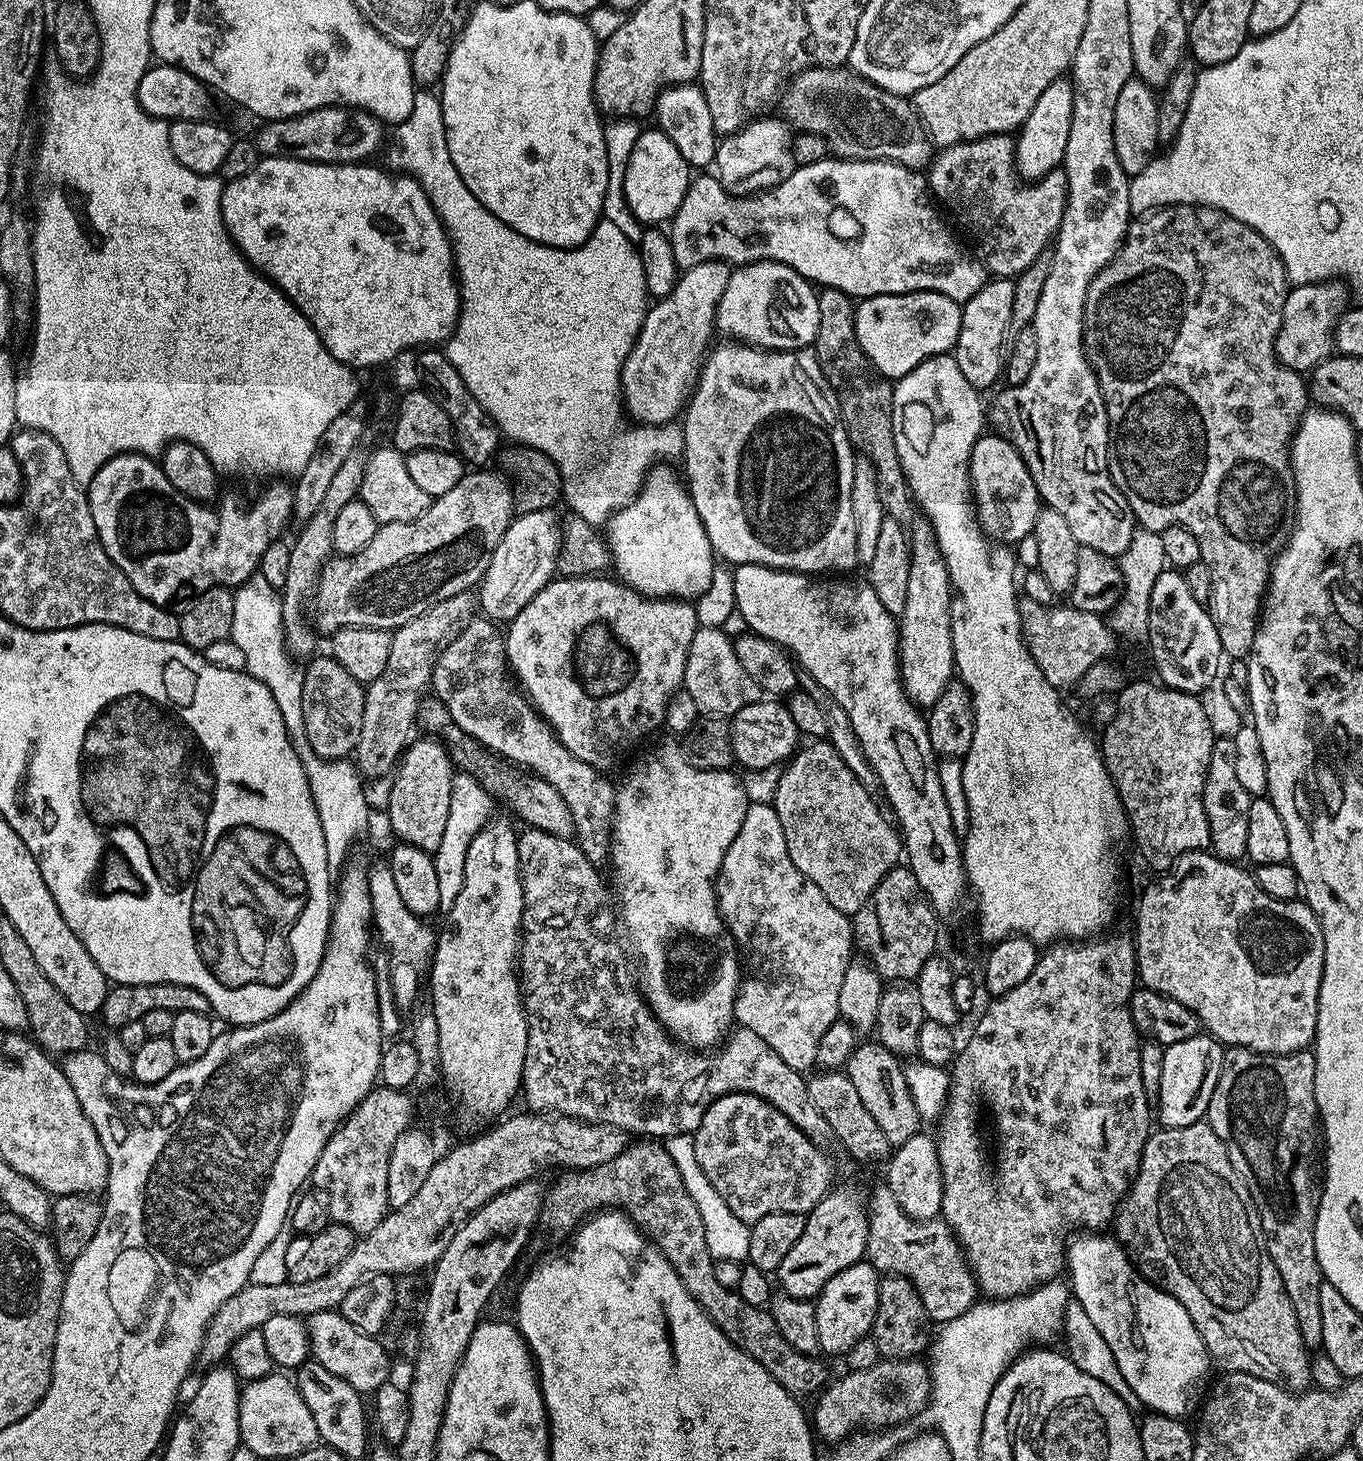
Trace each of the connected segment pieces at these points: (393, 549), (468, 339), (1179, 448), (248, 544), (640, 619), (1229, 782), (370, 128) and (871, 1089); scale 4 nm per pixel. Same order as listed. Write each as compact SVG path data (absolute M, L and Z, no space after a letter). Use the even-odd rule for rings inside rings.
M469 471L454 490L435 497L432 505L412 524L381 524L370 546L353 556L333 555L320 571L314 597L314 623L321 633L331 634L339 628L386 628L395 630L418 618L430 606L459 592L475 589L490 566L490 558L508 525L514 519L512 486L499 471Z
M432 90L417 91L414 98L414 110L410 118L406 118L401 124L395 125L396 137L387 145L388 160L396 167L395 171L400 174L412 176L422 186L426 198L434 206L438 218L444 224L444 229L448 232L448 240L452 244L452 262L456 270L456 278L460 285L460 313L456 319L456 329L446 341L446 355L448 361L458 370L462 382L466 382L466 390L478 398L478 406L490 414L490 418L495 422L497 428L509 441L525 448L536 448L546 458L558 466L560 476L564 480L563 499L568 500L568 504L573 513L581 516L586 522L595 526L607 525L609 518L616 513L619 508L625 508L629 502L636 498L640 485L644 483L645 476L653 467L654 461L648 456L656 456L660 452L660 432L656 426L636 426L633 432L628 432L625 436L616 436L616 431L620 428L620 412L622 416L622 393L620 390L620 371L638 338L638 334L644 325L644 319L650 307L650 297L646 286L646 274L642 270L640 253L637 245L614 222L603 218L596 223L596 229L590 234L590 238L579 248L551 248L545 244L534 242L518 230L506 226L502 218L494 218L474 194L470 194L466 182L462 182L462 174L454 166L454 158L450 158L450 150L446 146L446 126L442 122L442 106L439 95Z
M1174 204L1166 208L1158 208L1154 212L1149 212L1141 215L1139 218L1133 219L1128 225L1128 233L1124 239L1124 245L1118 250L1116 257L1093 278L1086 290L1084 352L1088 355L1089 360L1091 360L1093 368L1096 369L1098 386L1102 390L1102 398L1106 406L1106 418L1108 419L1108 473L1111 474L1112 481L1116 483L1120 493L1126 498L1135 523L1141 529L1160 533L1164 528L1181 524L1183 528L1190 530L1190 534L1194 534L1194 538L1198 538L1201 561L1207 564L1212 575L1212 596L1208 599L1206 607L1208 613L1212 615L1214 626L1218 630L1218 642L1220 643L1221 653L1233 660L1243 660L1252 652L1254 638L1256 637L1256 626L1262 619L1262 605L1268 591L1272 562L1276 559L1277 552L1284 547L1284 541L1287 540L1289 532L1292 531L1296 510L1296 483L1292 480L1290 445L1292 435L1296 433L1296 427L1300 425L1300 421L1303 420L1305 412L1310 407L1310 393L1305 377L1301 373L1290 370L1286 365L1281 364L1276 356L1276 335L1282 326L1282 306L1288 297L1289 287L1290 281L1284 273L1284 263L1280 261L1280 255L1276 253L1276 249L1270 246L1270 242L1266 242L1266 238L1262 238L1262 234L1258 234L1250 226L1238 222L1238 218L1234 218L1225 212L1219 212L1217 208L1206 208L1199 204Z
M123 452L103 464L86 486L86 495L98 538L118 570L130 578L130 586L160 608L172 606L175 600L191 601L211 588L235 590L257 575L266 546L281 539L292 515L292 484L276 478L260 492L257 500L247 504L240 496L228 496L220 516L207 503L183 496L166 478L159 463L141 452Z
M603 575L593 576L576 576L553 578L548 581L526 606L507 625L506 635L504 636L504 655L506 657L507 667L511 675L520 679L519 687L522 689L524 696L531 701L532 706L540 713L545 722L552 725L552 731L570 750L572 756L582 758L582 762L592 765L597 770L608 770L612 763L619 758L620 752L627 748L632 748L635 744L640 744L656 727L664 724L664 715L668 709L668 703L672 701L672 695L681 691L684 683L684 671L686 670L686 654L690 650L690 642L694 638L697 630L696 610L695 607L687 600L679 598L653 598L644 596L641 592L636 592L628 587L627 584L619 579L606 579Z
M1217 738L1210 750L1210 766L1202 790L1202 802L1210 826L1210 848L1221 860L1240 862L1248 855L1246 833L1250 819L1250 806L1254 797L1239 780L1234 767L1235 751L1231 738Z
M319 108L301 116L270 120L254 136L261 157L281 156L315 164L359 164L367 161L385 143L385 125L360 108Z
M860 1042L857 1043L854 1054L850 1054L846 1071L850 1082L854 1082L854 1090L858 1090L858 1098L862 1098L862 1106L870 1110L882 1134L886 1134L889 1145L906 1142L906 1138L914 1138L914 1134L921 1131L922 1121L918 1114L918 1106L914 1106L910 1088L906 1086L901 1057L879 1042Z

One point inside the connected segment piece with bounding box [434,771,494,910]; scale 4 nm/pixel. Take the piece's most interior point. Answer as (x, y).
(470, 804)

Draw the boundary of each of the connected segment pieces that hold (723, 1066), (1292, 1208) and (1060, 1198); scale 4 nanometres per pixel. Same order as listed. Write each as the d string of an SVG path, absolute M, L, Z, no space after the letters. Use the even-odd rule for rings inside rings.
M529 827L521 831L518 836L518 858L520 859L520 881L522 882L522 894L524 895L524 913L520 923L520 955L518 957L518 975L522 985L522 995L524 997L524 1012L528 1015L528 1041L526 1042L526 1062L524 1063L524 1078L522 1081L522 1100L529 1104L531 1111L536 1114L559 1114L561 1116L572 1116L576 1120L585 1120L591 1124L609 1124L615 1128L621 1128L629 1134L641 1132L639 1135L644 1138L667 1138L670 1136L687 1136L694 1134L706 1114L706 1110L719 1096L725 1096L731 1092L745 1092L754 1094L766 1102L770 1102L798 1130L802 1130L812 1140L824 1142L832 1136L832 1128L826 1122L826 1118L814 1106L814 1098L810 1098L808 1081L801 1073L796 1072L754 1030L746 1030L737 1027L713 1051L711 1054L701 1054L673 1040L668 1035L667 1028L663 1028L660 1020L652 1013L652 1008L645 1000L643 991L636 988L620 973L620 956L616 953L616 948L612 945L612 935L618 932L618 912L610 899L610 892L604 889L604 880L599 876L597 865L589 860L588 855L580 849L579 844L571 839L556 837L554 834L544 833L540 829Z
M1229 1047L1224 1053L1218 1086L1214 1086L1214 1094L1210 1094L1206 1117L1214 1134L1222 1138L1234 1170L1238 1170L1250 1190L1262 1222L1266 1250L1270 1258L1274 1258L1274 1266L1282 1278L1282 1286L1286 1286L1290 1306L1294 1306L1298 1330L1309 1350L1319 1349L1322 1345L1320 1300L1322 1286L1326 1282L1318 1262L1318 1250L1314 1250L1314 1226L1318 1222L1318 1206L1324 1193L1326 1163L1322 1121L1314 1098L1315 1073L1316 1058L1308 1050L1289 1052L1286 1056L1269 1056L1266 1052L1252 1052L1249 1048Z
M1097 934L1087 940L1074 940L1071 942L1057 942L1047 950L1039 953L1034 970L1030 974L1030 978L1026 978L1026 982L1022 982L1019 986L1014 986L1014 990L1010 990L1010 994L1002 994L995 997L991 1001L992 1005L984 1012L984 1017L976 1024L976 1029L972 1032L972 1037L968 1041L963 1041L962 1047L959 1049L958 1055L950 1068L950 1083L948 1085L948 1105L944 1107L944 1115L938 1121L940 1129L934 1132L936 1142L936 1153L938 1154L938 1162L942 1166L942 1206L940 1207L940 1216L948 1223L948 1229L956 1235L956 1241L960 1243L960 1248L964 1252L964 1258L968 1262L968 1269L972 1272L972 1277L976 1279L979 1291L985 1297L993 1300L1008 1300L1011 1296L1024 1296L1027 1292L1033 1292L1040 1285L1057 1279L1065 1271L1066 1268L1066 1241L1069 1239L1073 1230L1104 1230L1104 1228L1113 1223L1116 1209L1120 1207L1120 1201L1132 1186L1132 1179L1138 1174L1138 1166L1142 1158L1142 1150L1146 1146L1150 1135L1150 1127L1148 1128L1148 1108L1150 1101L1146 1098L1146 1090L1142 1086L1142 1062L1140 1061L1140 1046L1142 1037L1137 1032L1132 1015L1128 1009L1128 999L1132 997L1133 992L1138 987L1138 973L1136 970L1136 946L1131 935L1128 936L1108 936L1109 934ZM980 1096L988 1099L988 1104L992 1107L992 1116L996 1119L996 1136L1000 1139L1000 1161L996 1164L996 1180L992 1177L992 1172L988 1169L988 1164L984 1161L984 1148L980 1145L980 1136L976 1133L976 1107L980 1104Z

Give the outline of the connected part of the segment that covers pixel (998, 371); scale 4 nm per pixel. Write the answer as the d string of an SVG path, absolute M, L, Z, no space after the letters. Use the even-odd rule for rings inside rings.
M1008 278L989 279L969 300L963 301L960 309L962 326L958 330L958 342L954 349L954 355L958 362L958 370L966 377L966 382L978 390L985 390L1002 376L1002 353L1006 348L1006 337L1010 326L1010 314L1014 310L1014 283Z

